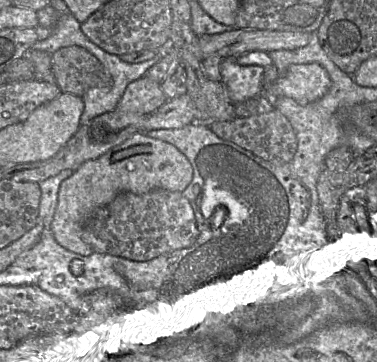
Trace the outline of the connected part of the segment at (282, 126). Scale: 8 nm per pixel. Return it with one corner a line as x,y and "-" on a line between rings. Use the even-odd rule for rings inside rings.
275,108
264,114
248,118
236,117
229,121
215,121
207,125
219,138
232,142
271,164
288,163
297,151
297,139
290,122

